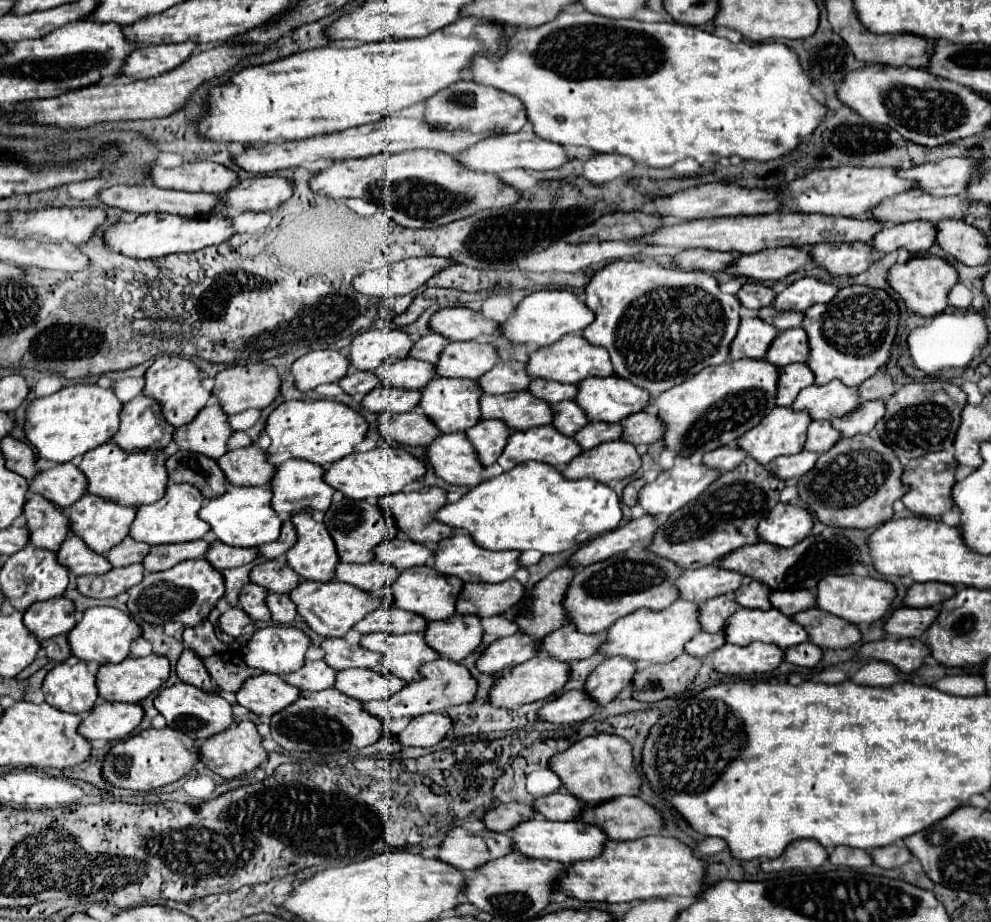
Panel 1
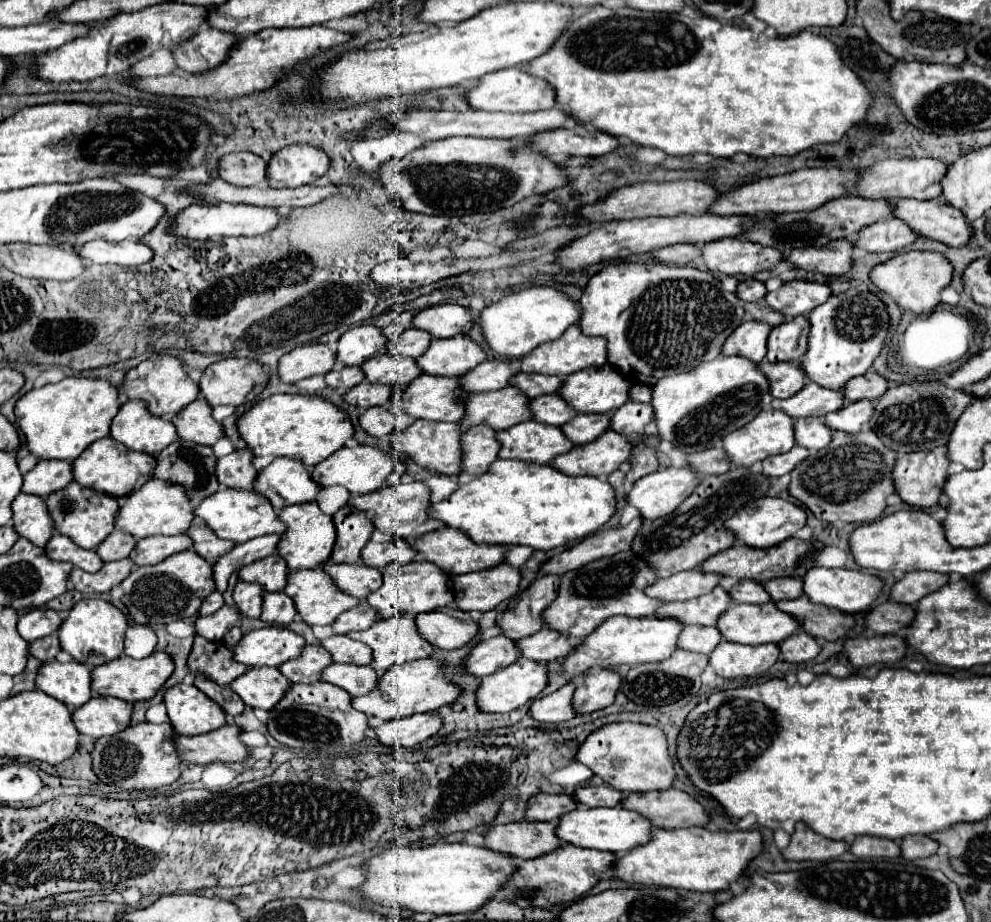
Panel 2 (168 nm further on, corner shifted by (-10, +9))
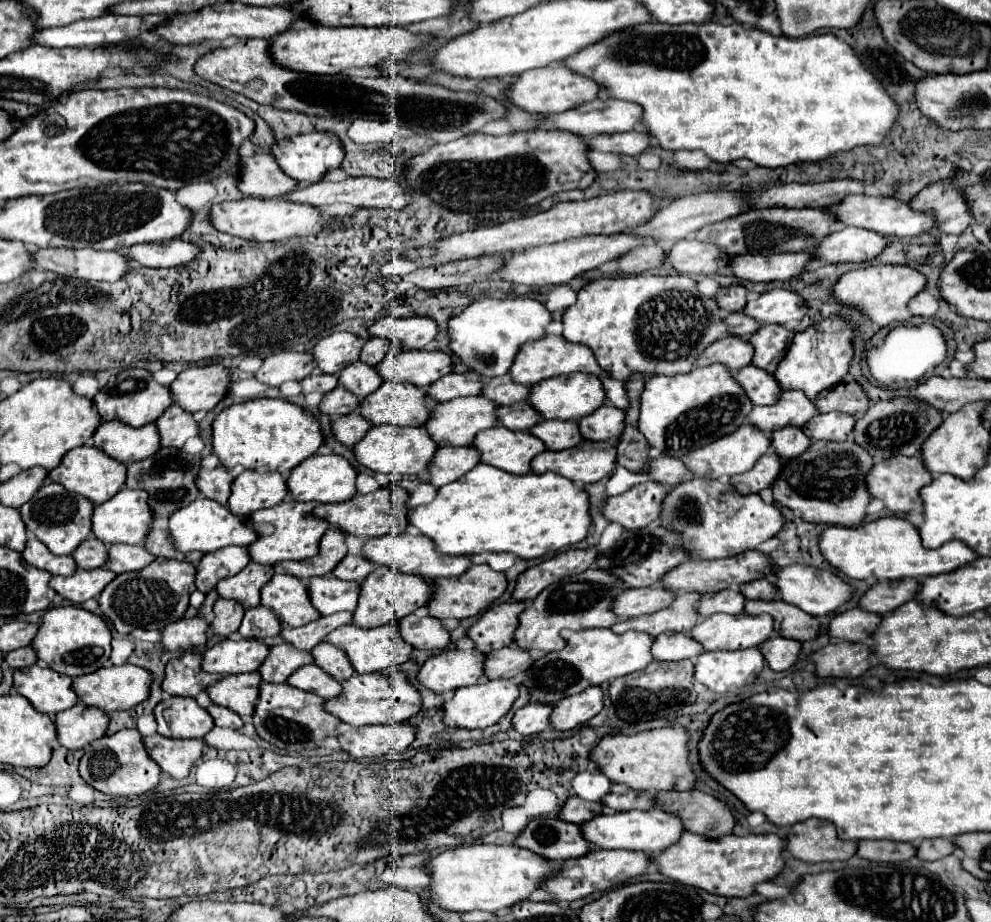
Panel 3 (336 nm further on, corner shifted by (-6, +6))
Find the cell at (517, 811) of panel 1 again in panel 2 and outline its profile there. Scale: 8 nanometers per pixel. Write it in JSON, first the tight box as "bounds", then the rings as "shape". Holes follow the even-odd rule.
{"bounds":[526,793,578,821],"shape":[[[540,793],[530,799],[526,817],[530,821],[558,821],[562,815],[568,811],[574,811],[578,803],[574,801],[572,795],[546,795]]]}

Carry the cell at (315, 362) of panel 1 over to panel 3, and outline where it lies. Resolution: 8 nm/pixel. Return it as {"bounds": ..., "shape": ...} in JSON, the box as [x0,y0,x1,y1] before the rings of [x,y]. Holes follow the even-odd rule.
{"bounds":[256,352,316,386],"shape":[[[278,352],[264,360],[262,368],[256,372],[256,380],[268,386],[280,386],[288,380],[304,380],[316,368],[312,352]]]}

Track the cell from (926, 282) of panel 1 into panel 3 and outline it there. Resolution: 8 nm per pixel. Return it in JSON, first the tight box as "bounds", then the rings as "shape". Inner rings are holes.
{"bounds":[834,264,926,326],"shape":[[[886,264],[886,266],[868,266],[858,268],[844,274],[836,286],[834,294],[840,302],[850,304],[862,310],[870,320],[878,326],[886,326],[890,322],[908,322],[912,318],[908,310],[908,302],[922,292],[926,286],[926,276],[908,264]]]}

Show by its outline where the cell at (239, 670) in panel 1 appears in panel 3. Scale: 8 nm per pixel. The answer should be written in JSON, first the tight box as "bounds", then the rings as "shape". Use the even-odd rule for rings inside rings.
{"bounds":[162,652,222,696],"shape":[[[184,652],[182,656],[172,658],[166,664],[166,678],[162,682],[162,690],[172,696],[198,696],[198,692],[206,690],[208,684],[216,682],[218,678],[222,676],[202,670],[200,652]]]}

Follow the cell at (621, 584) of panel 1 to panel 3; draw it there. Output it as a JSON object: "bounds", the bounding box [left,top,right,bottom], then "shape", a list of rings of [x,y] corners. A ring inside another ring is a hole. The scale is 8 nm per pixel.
{"bounds":[514,568,624,652],"shape":[[[588,568],[576,576],[562,578],[546,590],[542,590],[532,604],[520,616],[520,626],[514,634],[514,642],[524,650],[538,652],[558,652],[566,646],[566,640],[560,636],[562,630],[584,630],[584,628],[612,628],[620,618],[612,610],[612,604],[618,594],[622,594],[624,582],[608,570]]]}

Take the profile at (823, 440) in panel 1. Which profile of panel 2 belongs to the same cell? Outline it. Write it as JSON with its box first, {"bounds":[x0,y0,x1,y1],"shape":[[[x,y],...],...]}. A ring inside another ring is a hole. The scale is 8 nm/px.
{"bounds":[794,417,832,451],"shape":[[[822,417],[820,419],[796,419],[794,435],[800,447],[806,447],[808,451],[812,451],[812,449],[822,449],[830,443],[832,429],[824,425]]]}

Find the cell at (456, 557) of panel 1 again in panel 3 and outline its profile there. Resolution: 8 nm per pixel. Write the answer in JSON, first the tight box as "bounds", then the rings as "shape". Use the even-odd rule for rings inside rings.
{"bounds":[362,525,472,578],"shape":[[[408,525],[404,534],[399,534],[398,528],[394,528],[390,534],[380,536],[380,538],[370,538],[362,550],[362,556],[372,560],[374,564],[382,566],[394,566],[394,570],[400,570],[404,574],[418,574],[424,578],[444,578],[444,576],[460,576],[464,574],[472,562],[468,556],[446,556],[440,554],[434,546],[432,540],[428,540],[428,536],[421,534],[414,526]]]}

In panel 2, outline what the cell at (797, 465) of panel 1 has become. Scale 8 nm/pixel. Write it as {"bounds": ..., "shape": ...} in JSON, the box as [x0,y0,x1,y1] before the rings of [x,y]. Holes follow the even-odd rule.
{"bounds":[762,445,808,477],"shape":[[[794,445],[786,453],[780,453],[780,455],[774,455],[774,457],[764,459],[762,461],[762,473],[764,475],[770,475],[770,477],[786,475],[786,473],[790,473],[806,457],[808,457],[808,449],[804,449],[800,445]]]}

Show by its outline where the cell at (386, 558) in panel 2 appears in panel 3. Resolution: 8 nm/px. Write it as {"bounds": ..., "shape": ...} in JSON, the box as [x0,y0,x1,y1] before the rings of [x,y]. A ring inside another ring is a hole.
{"bounds":[332,554,374,582],"shape":[[[348,554],[332,570],[332,574],[336,578],[340,578],[340,580],[356,580],[356,582],[362,582],[372,570],[374,570],[374,564],[370,560],[366,560],[364,556],[352,556],[352,554]]]}

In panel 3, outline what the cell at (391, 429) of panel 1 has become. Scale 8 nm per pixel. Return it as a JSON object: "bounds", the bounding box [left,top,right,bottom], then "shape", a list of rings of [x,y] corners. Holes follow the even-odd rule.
{"bounds":[332,412,372,446],"shape":[[[350,412],[346,416],[340,416],[332,422],[332,430],[334,436],[346,444],[346,446],[354,446],[358,444],[366,432],[372,428],[372,422],[368,422],[360,412]]]}

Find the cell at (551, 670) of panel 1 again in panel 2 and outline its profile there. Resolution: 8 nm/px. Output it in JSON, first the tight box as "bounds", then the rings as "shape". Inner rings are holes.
{"bounds":[476,657,548,713],"shape":[[[522,657],[516,663],[496,671],[494,675],[484,677],[476,691],[476,703],[478,703],[480,711],[484,711],[484,713],[508,713],[508,711],[514,711],[514,709],[522,707],[524,703],[532,701],[534,697],[538,697],[538,693],[546,687],[546,683],[548,683],[546,665],[534,663],[534,661]]]}

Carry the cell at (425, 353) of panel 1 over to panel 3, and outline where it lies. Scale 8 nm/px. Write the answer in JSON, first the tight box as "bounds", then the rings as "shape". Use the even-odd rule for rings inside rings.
{"bounds":[360,338,400,366],"shape":[[[370,338],[368,342],[364,342],[364,350],[360,352],[360,360],[368,362],[370,366],[380,364],[390,352],[396,354],[400,348],[394,346],[388,338]]]}

